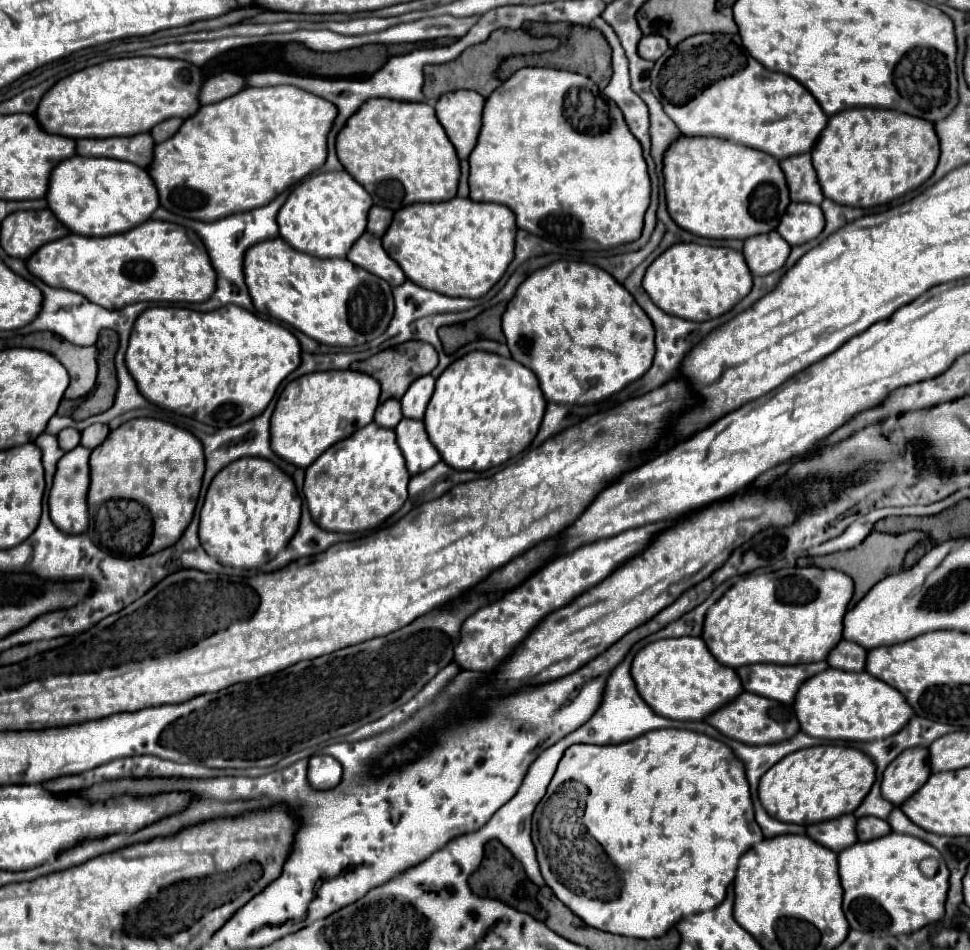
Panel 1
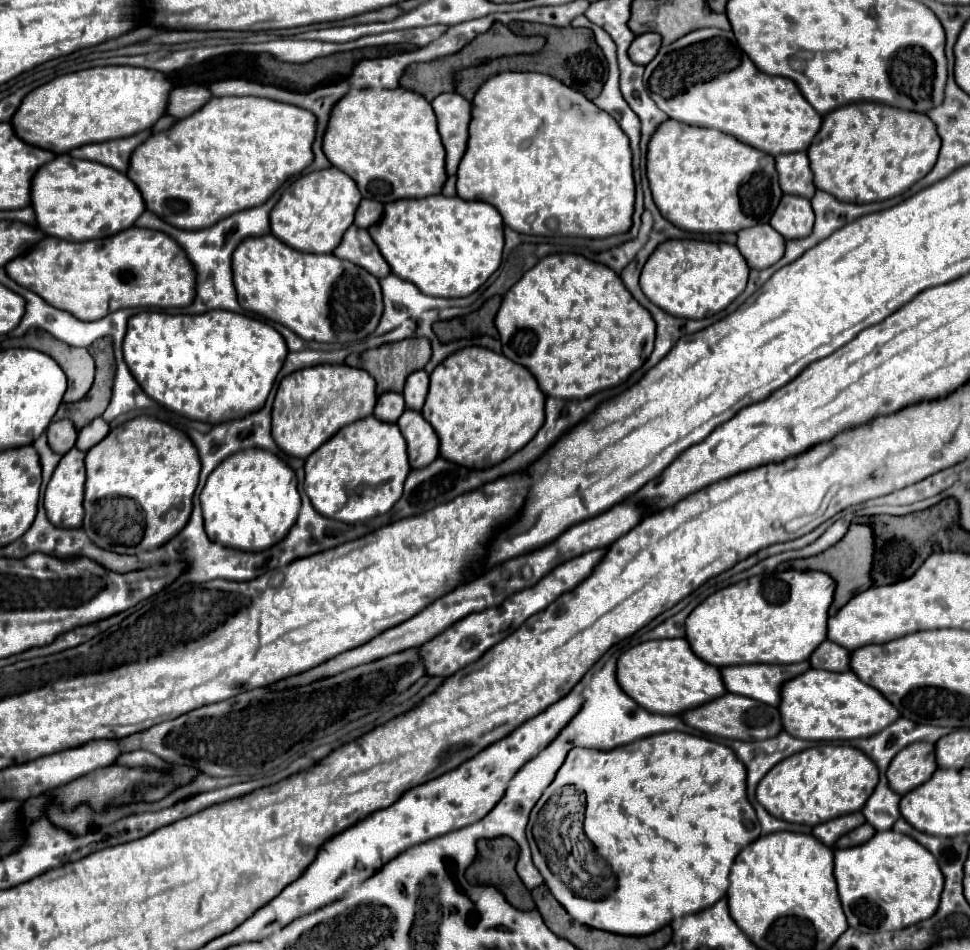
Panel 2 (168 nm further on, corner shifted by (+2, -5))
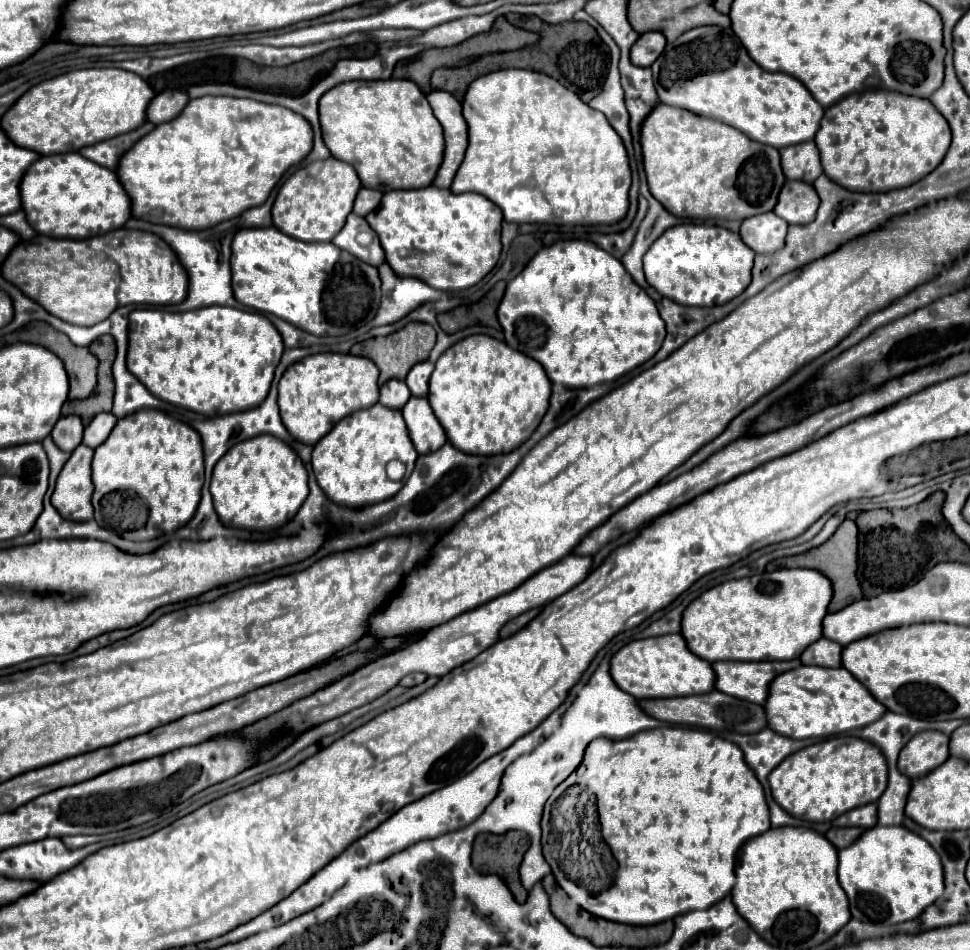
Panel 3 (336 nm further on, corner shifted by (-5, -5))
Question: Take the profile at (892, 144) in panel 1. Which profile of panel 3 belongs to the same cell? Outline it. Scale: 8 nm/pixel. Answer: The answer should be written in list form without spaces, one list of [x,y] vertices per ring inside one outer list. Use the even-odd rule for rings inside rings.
[[[876,89],[848,95],[846,99],[828,107],[814,143],[820,149],[824,175],[828,175],[834,183],[856,193],[888,193],[914,185],[940,165],[950,147],[950,127],[936,107],[930,105],[930,101]]]

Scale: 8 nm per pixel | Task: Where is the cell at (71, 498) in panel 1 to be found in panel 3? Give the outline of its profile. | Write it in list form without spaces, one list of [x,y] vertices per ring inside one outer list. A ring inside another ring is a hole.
[[[84,443],[76,447],[58,475],[56,489],[52,493],[54,509],[68,521],[92,519],[92,461],[94,451]]]

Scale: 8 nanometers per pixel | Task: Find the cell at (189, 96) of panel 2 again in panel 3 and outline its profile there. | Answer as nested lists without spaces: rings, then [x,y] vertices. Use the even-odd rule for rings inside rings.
[[[164,91],[158,93],[152,103],[148,105],[148,121],[154,125],[172,121],[182,113],[182,109],[188,105],[190,97],[184,91]]]

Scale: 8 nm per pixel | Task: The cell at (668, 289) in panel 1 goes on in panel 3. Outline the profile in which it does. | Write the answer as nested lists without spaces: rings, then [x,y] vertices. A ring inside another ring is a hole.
[[[678,225],[668,229],[644,255],[646,281],[666,299],[688,307],[724,305],[752,281],[752,251],[740,237],[714,225]]]

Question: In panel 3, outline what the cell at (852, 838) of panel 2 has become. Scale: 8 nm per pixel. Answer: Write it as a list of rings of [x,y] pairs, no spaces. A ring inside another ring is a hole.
[[[848,827],[848,829],[830,829],[826,833],[828,841],[832,841],[832,845],[836,849],[842,849],[846,845],[850,845],[852,841],[856,841],[860,835],[864,833],[864,829],[854,829],[854,827]]]

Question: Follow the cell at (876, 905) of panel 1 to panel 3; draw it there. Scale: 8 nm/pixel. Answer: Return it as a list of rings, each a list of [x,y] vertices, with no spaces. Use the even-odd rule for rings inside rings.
[[[872,827],[850,847],[838,851],[838,879],[850,901],[850,913],[864,923],[896,925],[916,919],[944,891],[938,853],[906,827]]]

